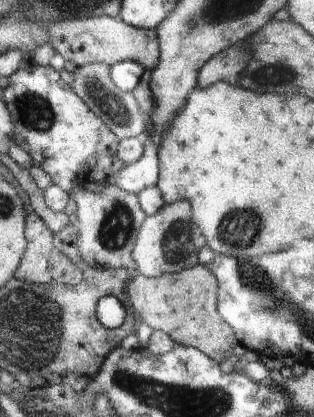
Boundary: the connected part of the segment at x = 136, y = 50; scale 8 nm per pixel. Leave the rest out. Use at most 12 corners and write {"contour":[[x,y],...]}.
{"contour":[[117,17],[50,20],[49,43],[77,67],[154,70],[155,30]]}

